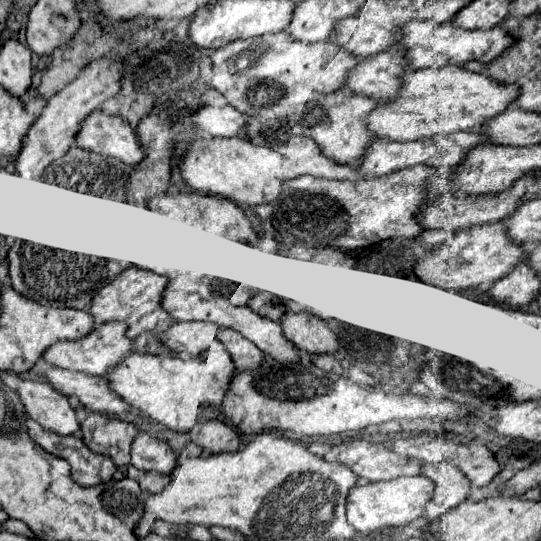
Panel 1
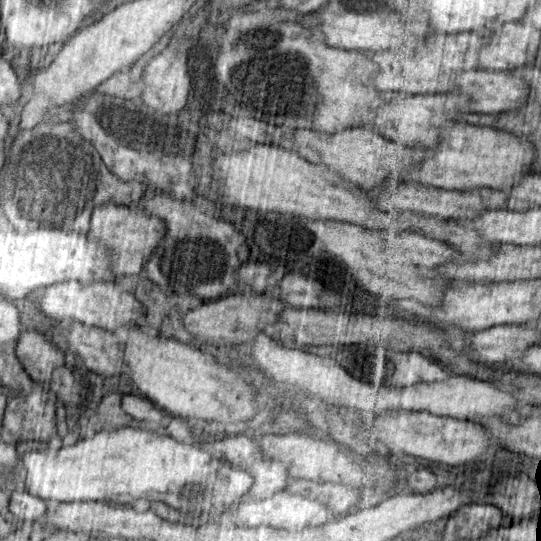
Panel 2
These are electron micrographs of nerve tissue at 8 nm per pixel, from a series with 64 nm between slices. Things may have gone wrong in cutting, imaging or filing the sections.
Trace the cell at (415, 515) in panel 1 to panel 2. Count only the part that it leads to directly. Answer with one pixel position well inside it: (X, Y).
(284, 512)

